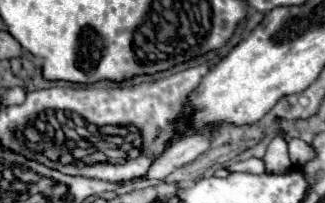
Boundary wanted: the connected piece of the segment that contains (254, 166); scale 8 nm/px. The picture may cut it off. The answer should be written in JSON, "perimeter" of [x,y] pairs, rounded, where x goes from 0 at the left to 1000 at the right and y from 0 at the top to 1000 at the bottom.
{"perimeter":[[[775,773],[775,783],[757,783],[745,803],[714,803],[702,833],[708,842],[757,842],[757,852],[812,852],[818,813],[812,813],[812,783]]]}

